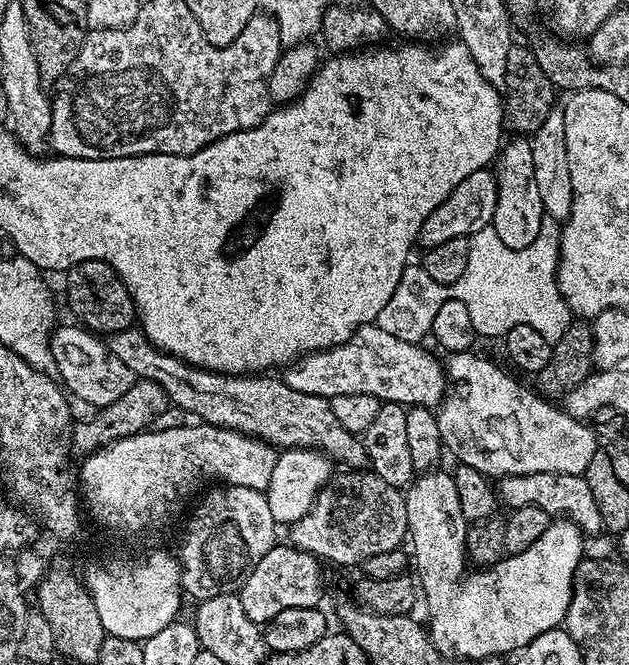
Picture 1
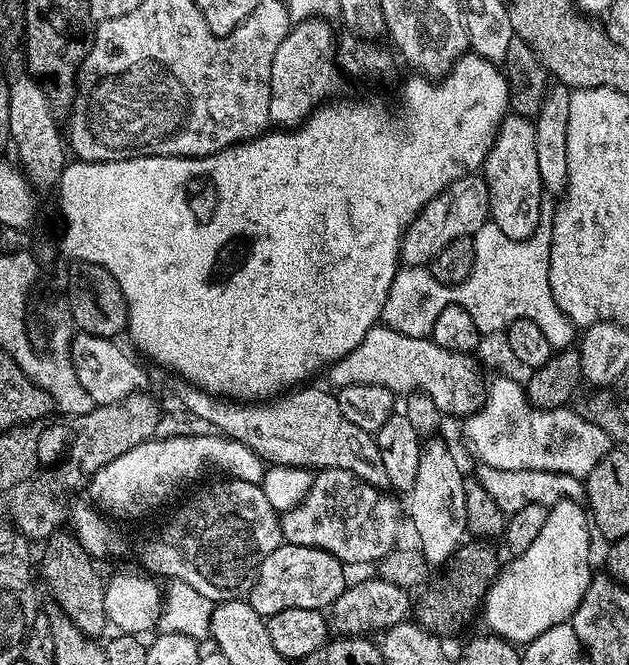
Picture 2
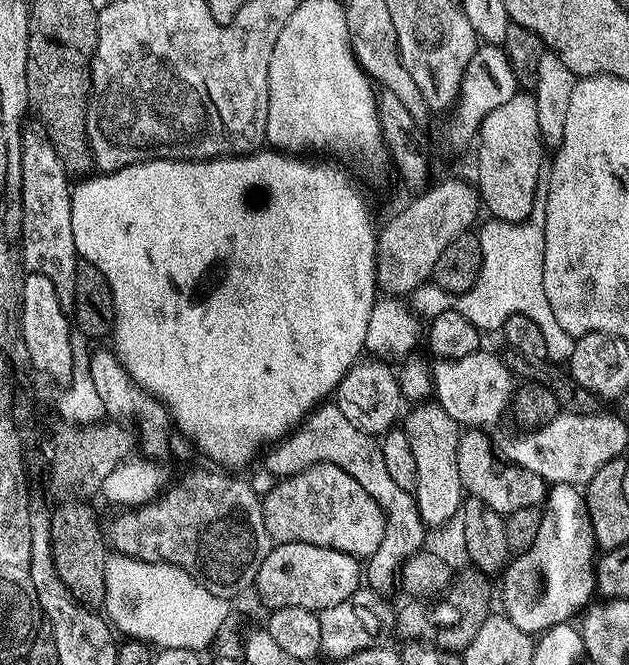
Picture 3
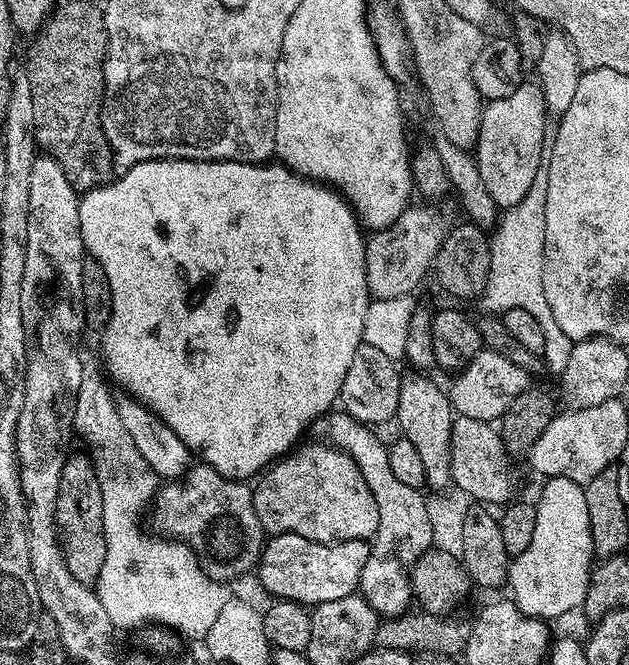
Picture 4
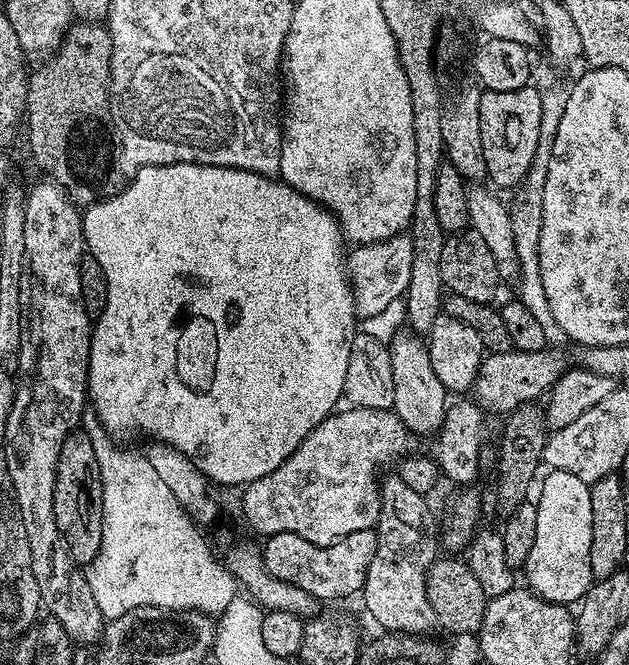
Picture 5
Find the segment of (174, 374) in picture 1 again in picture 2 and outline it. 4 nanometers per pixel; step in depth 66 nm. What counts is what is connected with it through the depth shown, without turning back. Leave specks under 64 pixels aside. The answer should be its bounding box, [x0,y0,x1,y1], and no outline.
[172,378,388,488]

